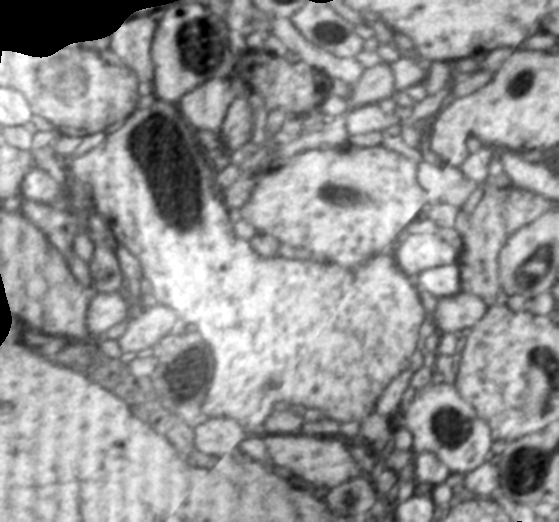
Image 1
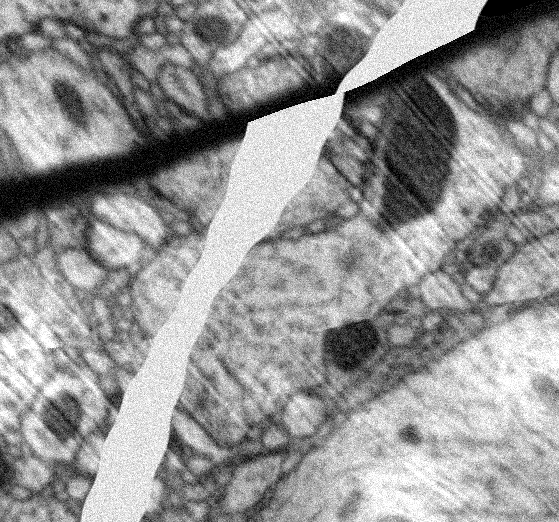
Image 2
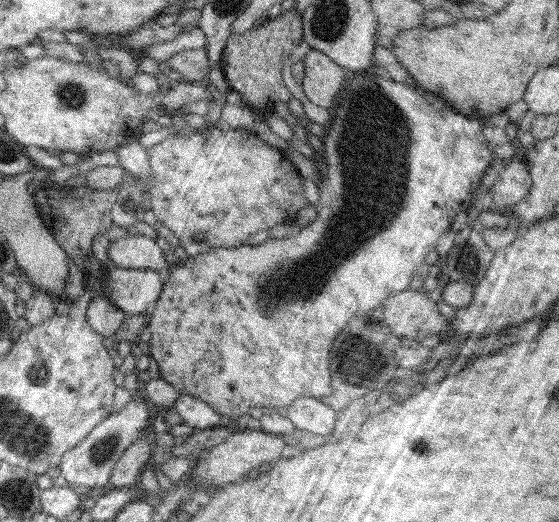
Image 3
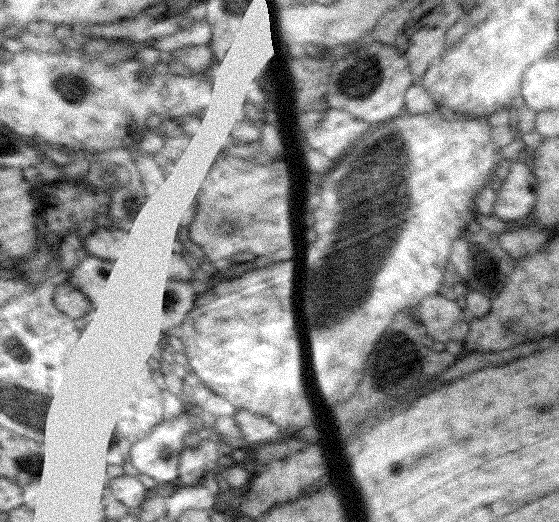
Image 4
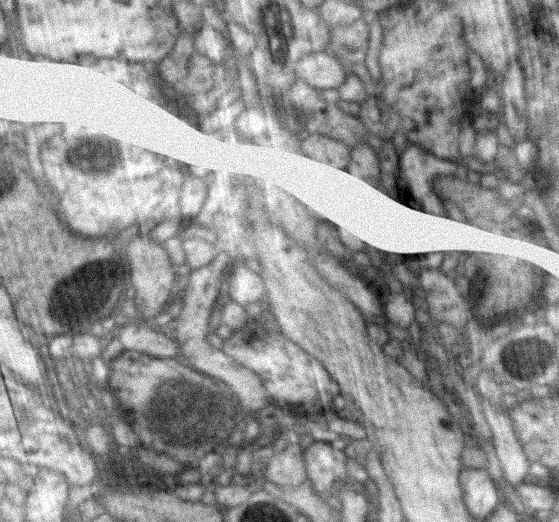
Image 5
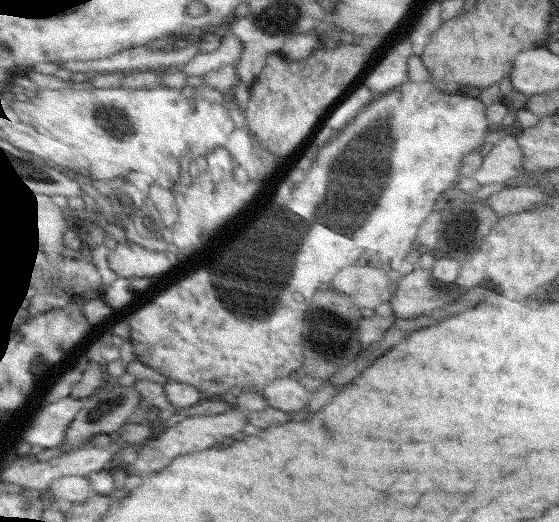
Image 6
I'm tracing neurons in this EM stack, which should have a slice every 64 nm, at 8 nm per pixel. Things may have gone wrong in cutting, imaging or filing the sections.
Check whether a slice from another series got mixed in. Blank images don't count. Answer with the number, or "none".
5

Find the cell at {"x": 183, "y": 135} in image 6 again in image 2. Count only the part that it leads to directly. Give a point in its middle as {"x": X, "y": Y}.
{"x": 56, "y": 119}

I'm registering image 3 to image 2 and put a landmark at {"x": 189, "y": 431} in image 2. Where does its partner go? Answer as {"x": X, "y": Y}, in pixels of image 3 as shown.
{"x": 183, "y": 405}

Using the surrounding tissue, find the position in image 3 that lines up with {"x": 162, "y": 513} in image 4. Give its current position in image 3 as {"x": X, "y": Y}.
{"x": 94, "y": 518}

